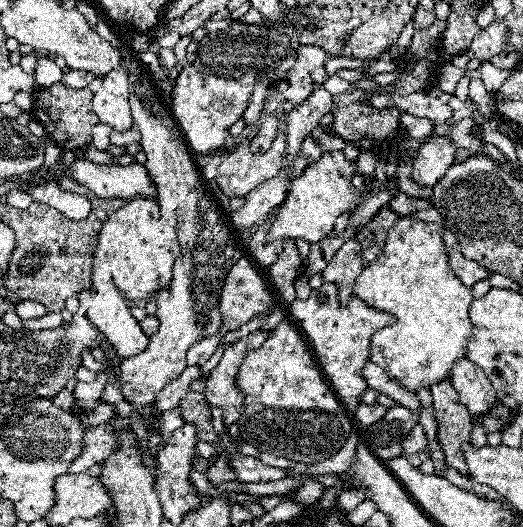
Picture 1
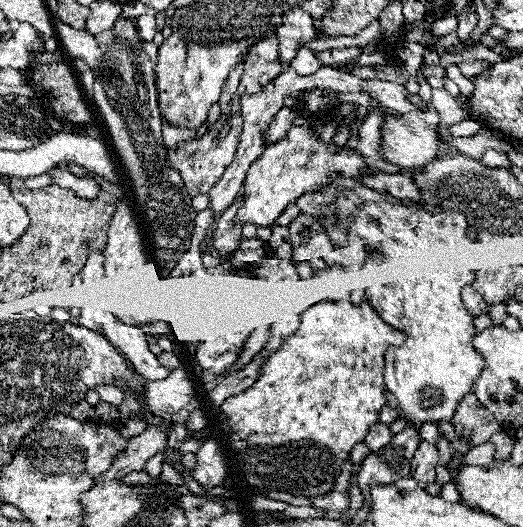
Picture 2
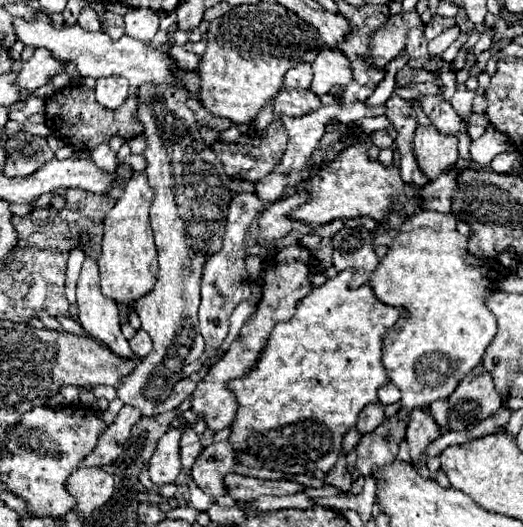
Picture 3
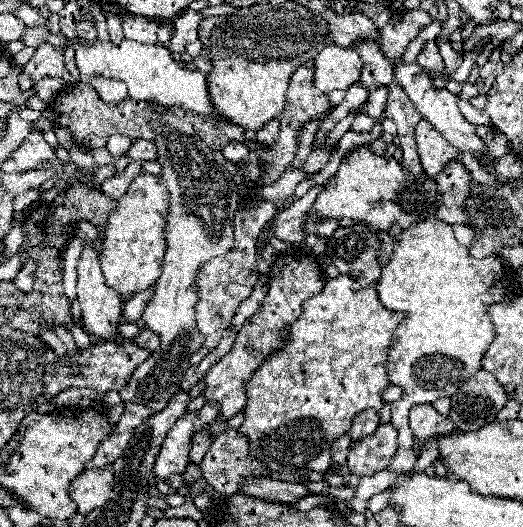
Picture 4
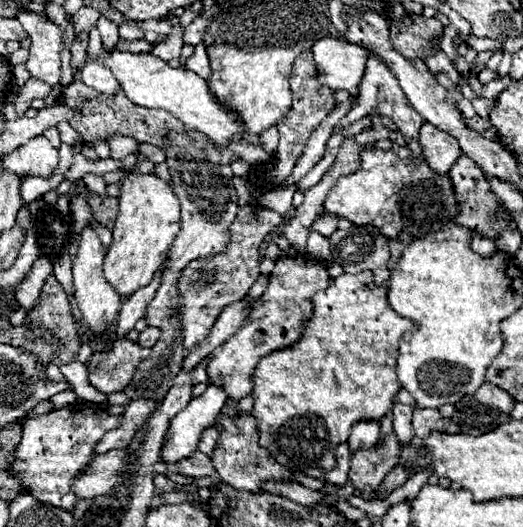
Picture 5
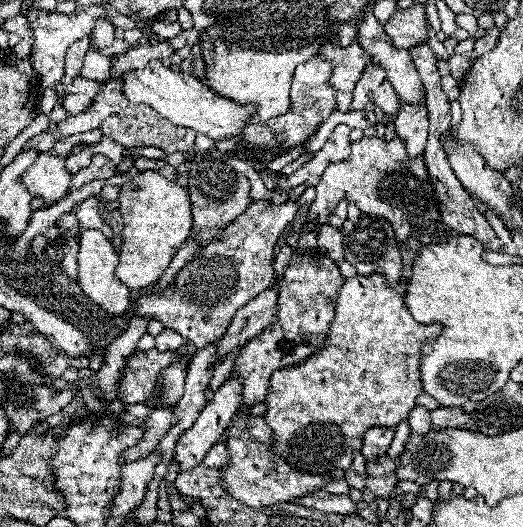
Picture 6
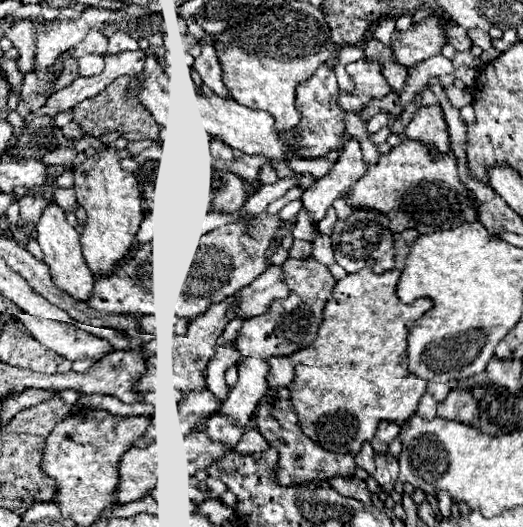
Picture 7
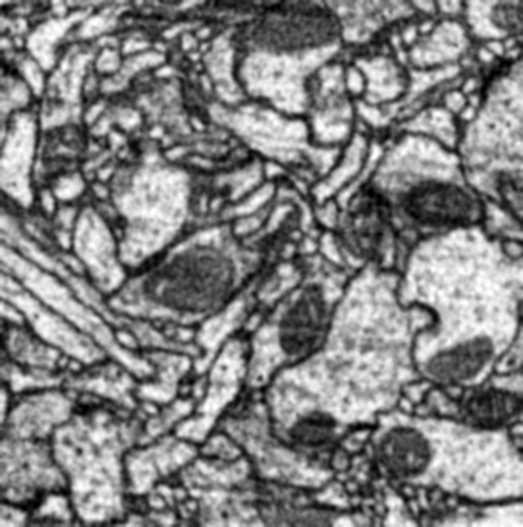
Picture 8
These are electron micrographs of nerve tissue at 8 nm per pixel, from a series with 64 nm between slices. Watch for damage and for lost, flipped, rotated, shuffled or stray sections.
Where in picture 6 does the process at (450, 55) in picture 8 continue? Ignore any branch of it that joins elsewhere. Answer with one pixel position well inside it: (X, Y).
(405, 30)

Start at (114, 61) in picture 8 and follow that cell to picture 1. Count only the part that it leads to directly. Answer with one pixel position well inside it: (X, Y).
(110, 104)

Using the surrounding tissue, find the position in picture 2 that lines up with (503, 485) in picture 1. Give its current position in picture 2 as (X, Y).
(509, 508)

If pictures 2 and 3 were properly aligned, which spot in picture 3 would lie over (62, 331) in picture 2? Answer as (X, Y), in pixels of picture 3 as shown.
(34, 335)

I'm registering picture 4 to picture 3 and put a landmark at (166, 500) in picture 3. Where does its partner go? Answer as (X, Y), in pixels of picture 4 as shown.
(172, 499)

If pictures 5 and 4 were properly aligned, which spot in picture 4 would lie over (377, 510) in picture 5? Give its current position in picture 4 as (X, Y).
(375, 504)

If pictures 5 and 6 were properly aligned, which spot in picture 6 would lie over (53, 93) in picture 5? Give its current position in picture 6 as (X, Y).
(73, 102)

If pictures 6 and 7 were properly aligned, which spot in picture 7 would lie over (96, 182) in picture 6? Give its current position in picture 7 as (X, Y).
(56, 165)

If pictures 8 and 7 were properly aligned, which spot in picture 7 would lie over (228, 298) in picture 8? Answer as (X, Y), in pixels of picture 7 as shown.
(226, 289)

